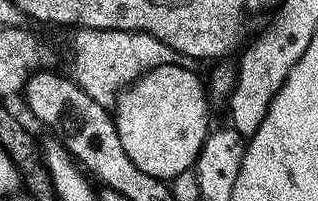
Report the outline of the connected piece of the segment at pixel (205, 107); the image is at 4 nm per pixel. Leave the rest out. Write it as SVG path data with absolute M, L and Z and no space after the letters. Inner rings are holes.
M175 61L144 72L133 83L120 90L112 107L112 116L119 131L120 142L132 163L156 179L171 181L178 174L193 168L198 156L203 154L202 142L210 127L209 107L211 108L203 80L198 80L196 72L181 67L181 62Z

